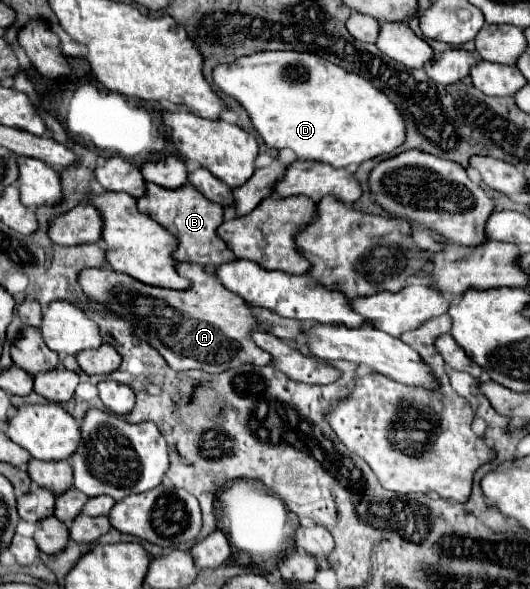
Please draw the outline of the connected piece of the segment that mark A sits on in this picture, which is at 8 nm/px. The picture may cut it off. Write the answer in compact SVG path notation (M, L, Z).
M175 261L175 269L181 277L191 281L189 289L175 291L145 285L125 273L113 271L111 267L83 269L79 273L79 285L91 301L99 301L117 317L131 323L135 319L133 335L159 351L173 371L201 369L207 373L221 373L243 363L269 365L271 355L259 349L249 337L251 327L255 327L255 317L247 313L247 303L219 285L219 281L197 263Z

